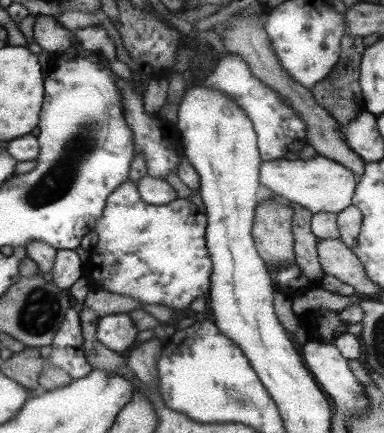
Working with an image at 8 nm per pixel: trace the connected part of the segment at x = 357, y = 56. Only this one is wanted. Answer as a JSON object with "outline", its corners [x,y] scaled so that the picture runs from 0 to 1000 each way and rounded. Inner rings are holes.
{"outline":[[[893,81],[883,143],[872,148],[867,162],[841,185],[833,185],[810,203],[810,217],[815,217],[826,240],[833,240],[844,254],[852,254],[885,286],[904,286],[904,282],[924,277],[930,268],[953,259],[953,240],[938,201],[938,157],[943,125],[951,120],[951,113],[953,106],[945,102],[943,83]]]}

